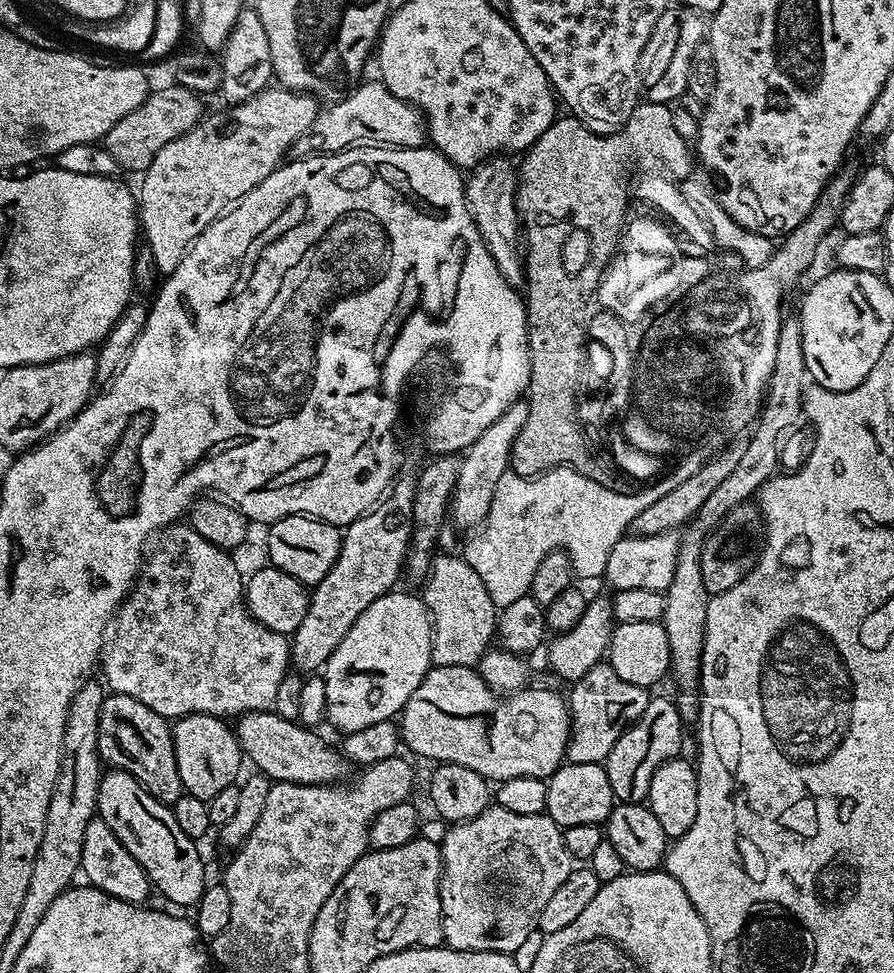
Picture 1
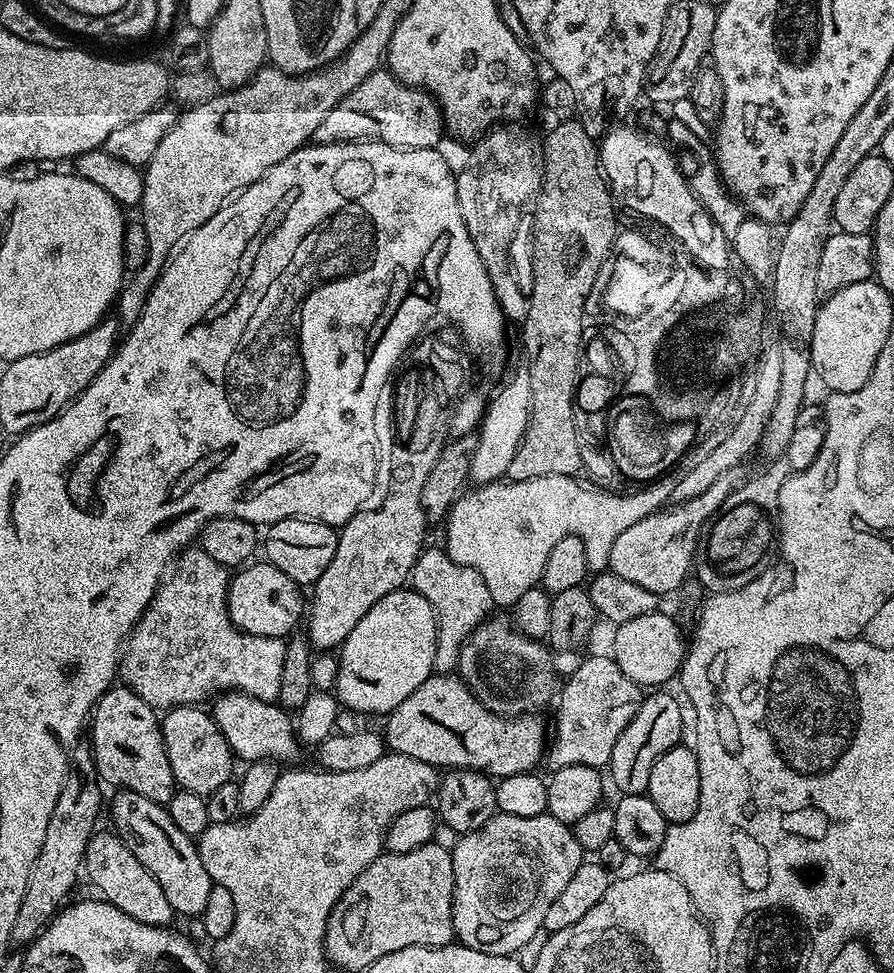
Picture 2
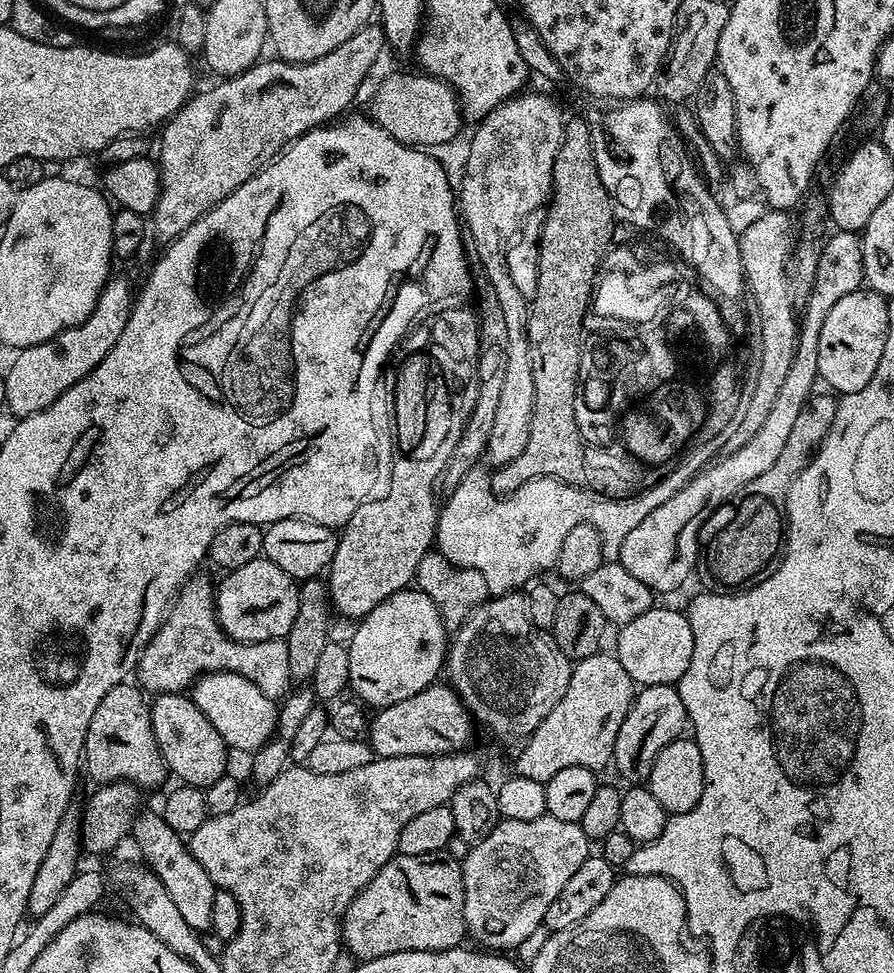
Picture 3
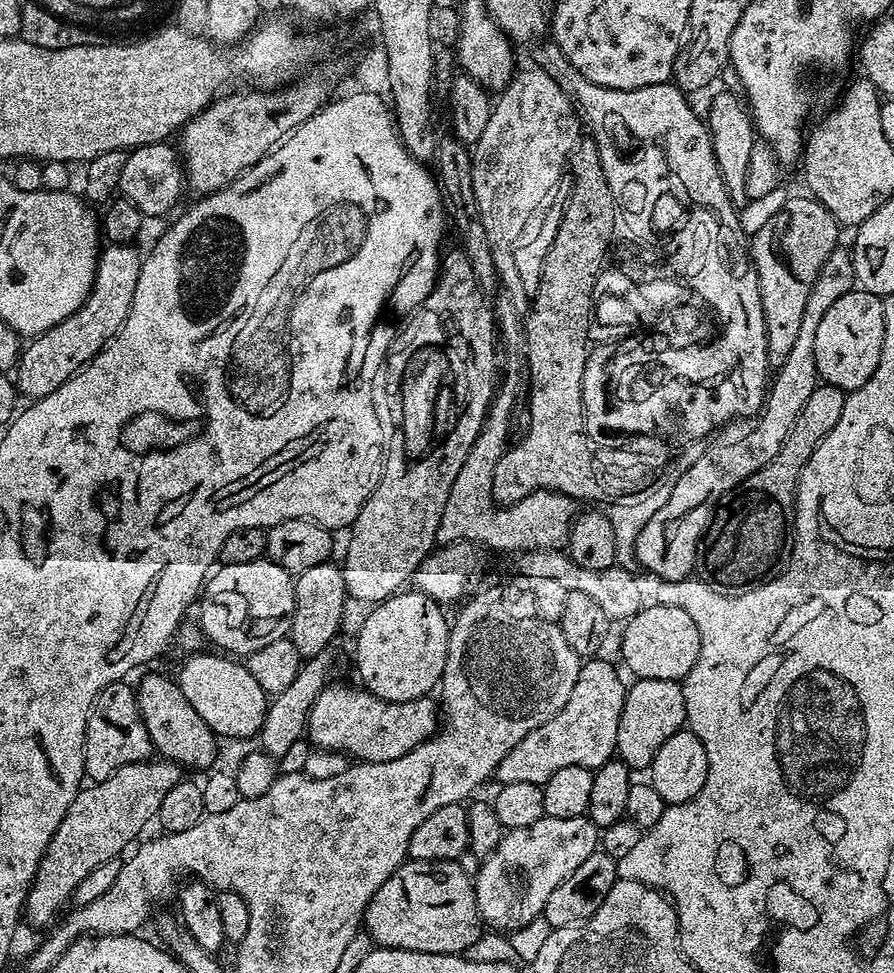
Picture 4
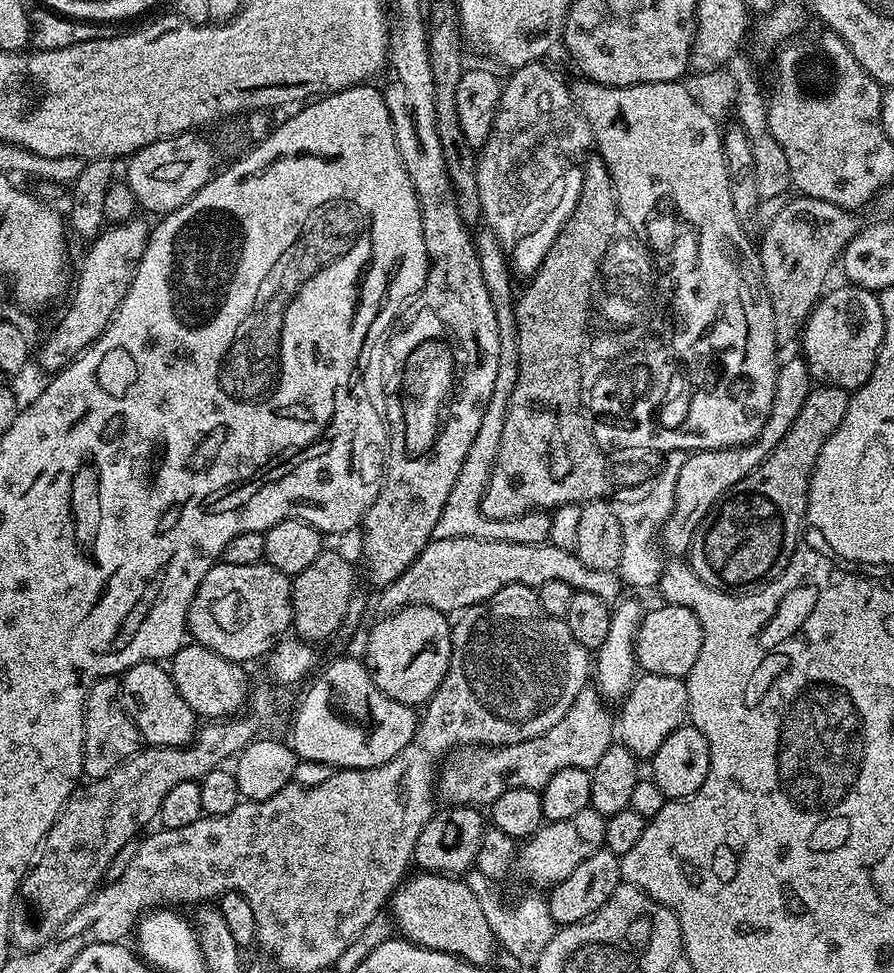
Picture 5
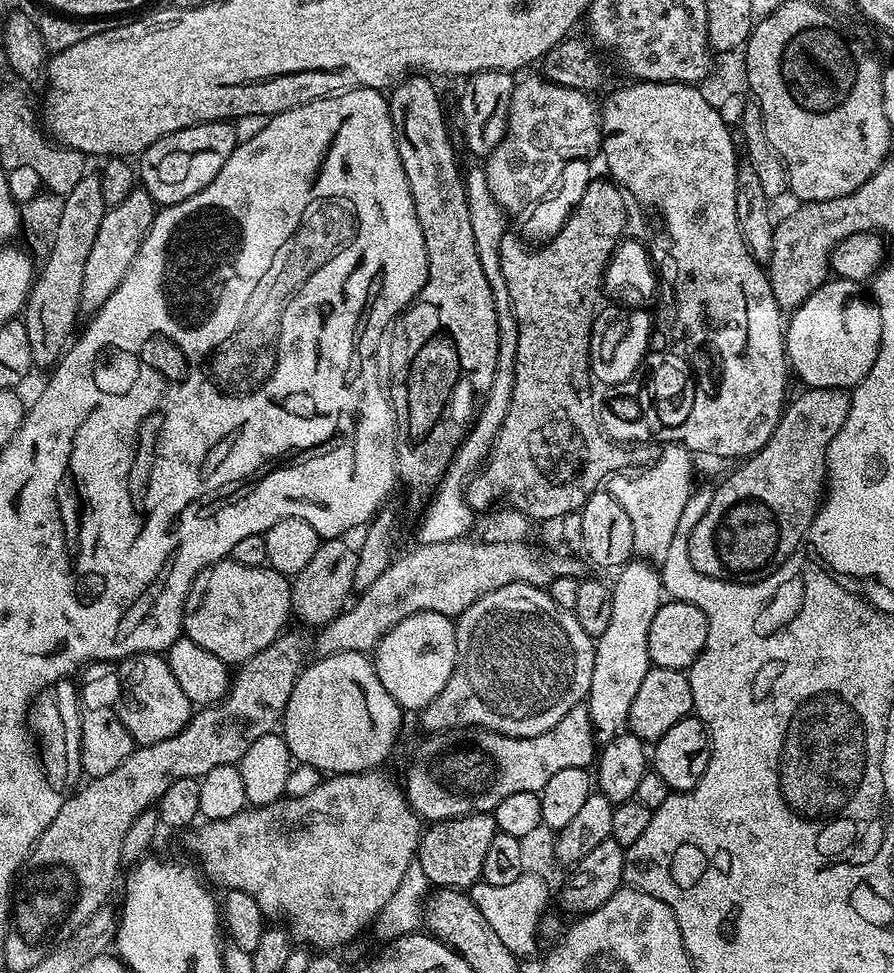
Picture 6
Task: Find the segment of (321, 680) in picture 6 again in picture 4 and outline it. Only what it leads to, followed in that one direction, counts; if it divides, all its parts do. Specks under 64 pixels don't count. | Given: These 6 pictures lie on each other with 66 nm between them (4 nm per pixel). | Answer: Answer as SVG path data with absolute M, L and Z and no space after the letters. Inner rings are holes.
M329 683L321 690L313 708L309 712L306 736L317 749L342 752L349 758L360 762L390 762L394 758L402 758L402 754L410 754L422 741L435 736L438 731L438 704L435 699L421 698L410 702L388 702L370 694L363 686L351 688L348 684Z

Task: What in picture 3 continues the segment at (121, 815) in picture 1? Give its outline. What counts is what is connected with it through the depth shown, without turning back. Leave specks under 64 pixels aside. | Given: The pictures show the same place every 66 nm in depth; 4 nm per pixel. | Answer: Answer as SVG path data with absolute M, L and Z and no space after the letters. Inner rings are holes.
M141 811L136 821L132 823L131 839L136 839L140 852L144 855L143 863L151 872L161 880L162 885L170 894L171 901L178 906L186 922L197 934L204 934L212 927L212 915L214 914L214 894L218 891L212 883L210 874L202 870L202 866L194 858L194 854L188 851L185 837L179 836L170 826L166 826L163 815L159 811Z

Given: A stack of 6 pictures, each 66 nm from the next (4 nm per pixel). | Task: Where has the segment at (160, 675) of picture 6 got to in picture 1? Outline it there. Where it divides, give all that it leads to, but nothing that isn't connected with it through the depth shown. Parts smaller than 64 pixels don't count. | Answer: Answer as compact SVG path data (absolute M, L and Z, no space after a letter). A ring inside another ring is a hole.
M192 712L171 725L174 758L178 762L178 778L182 778L185 793L207 802L226 786L237 783L240 772L240 740L227 719Z

